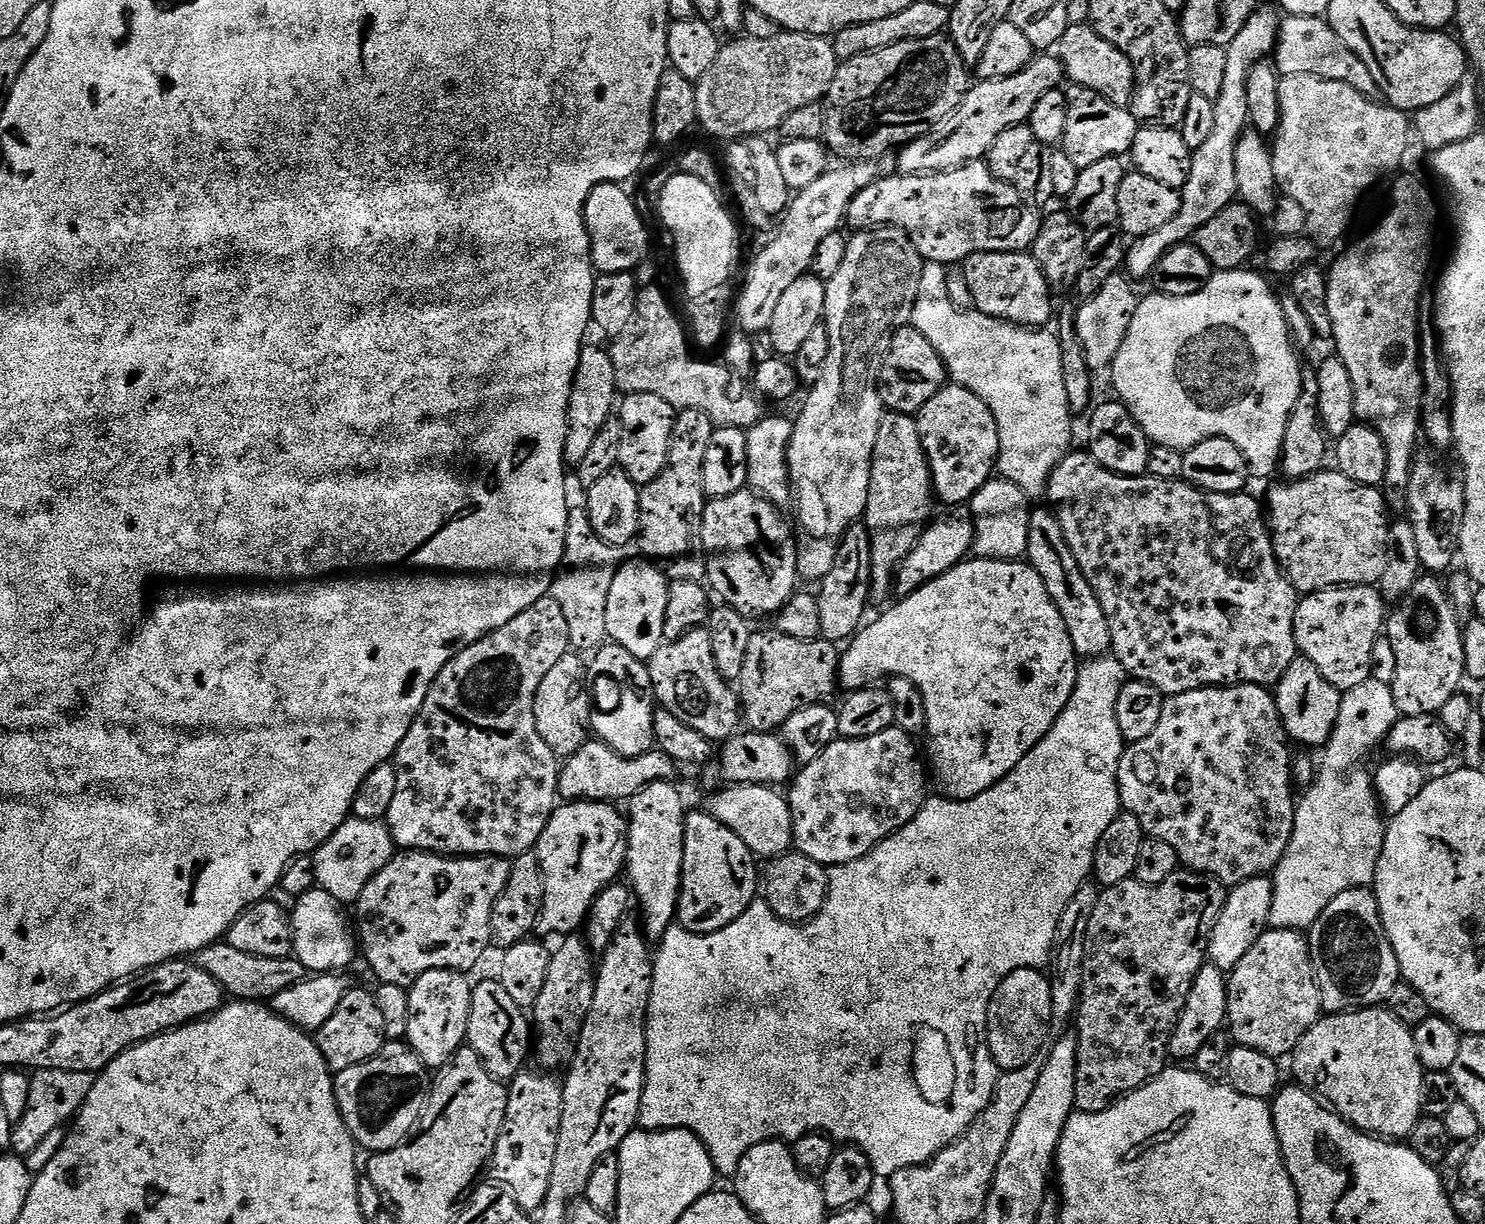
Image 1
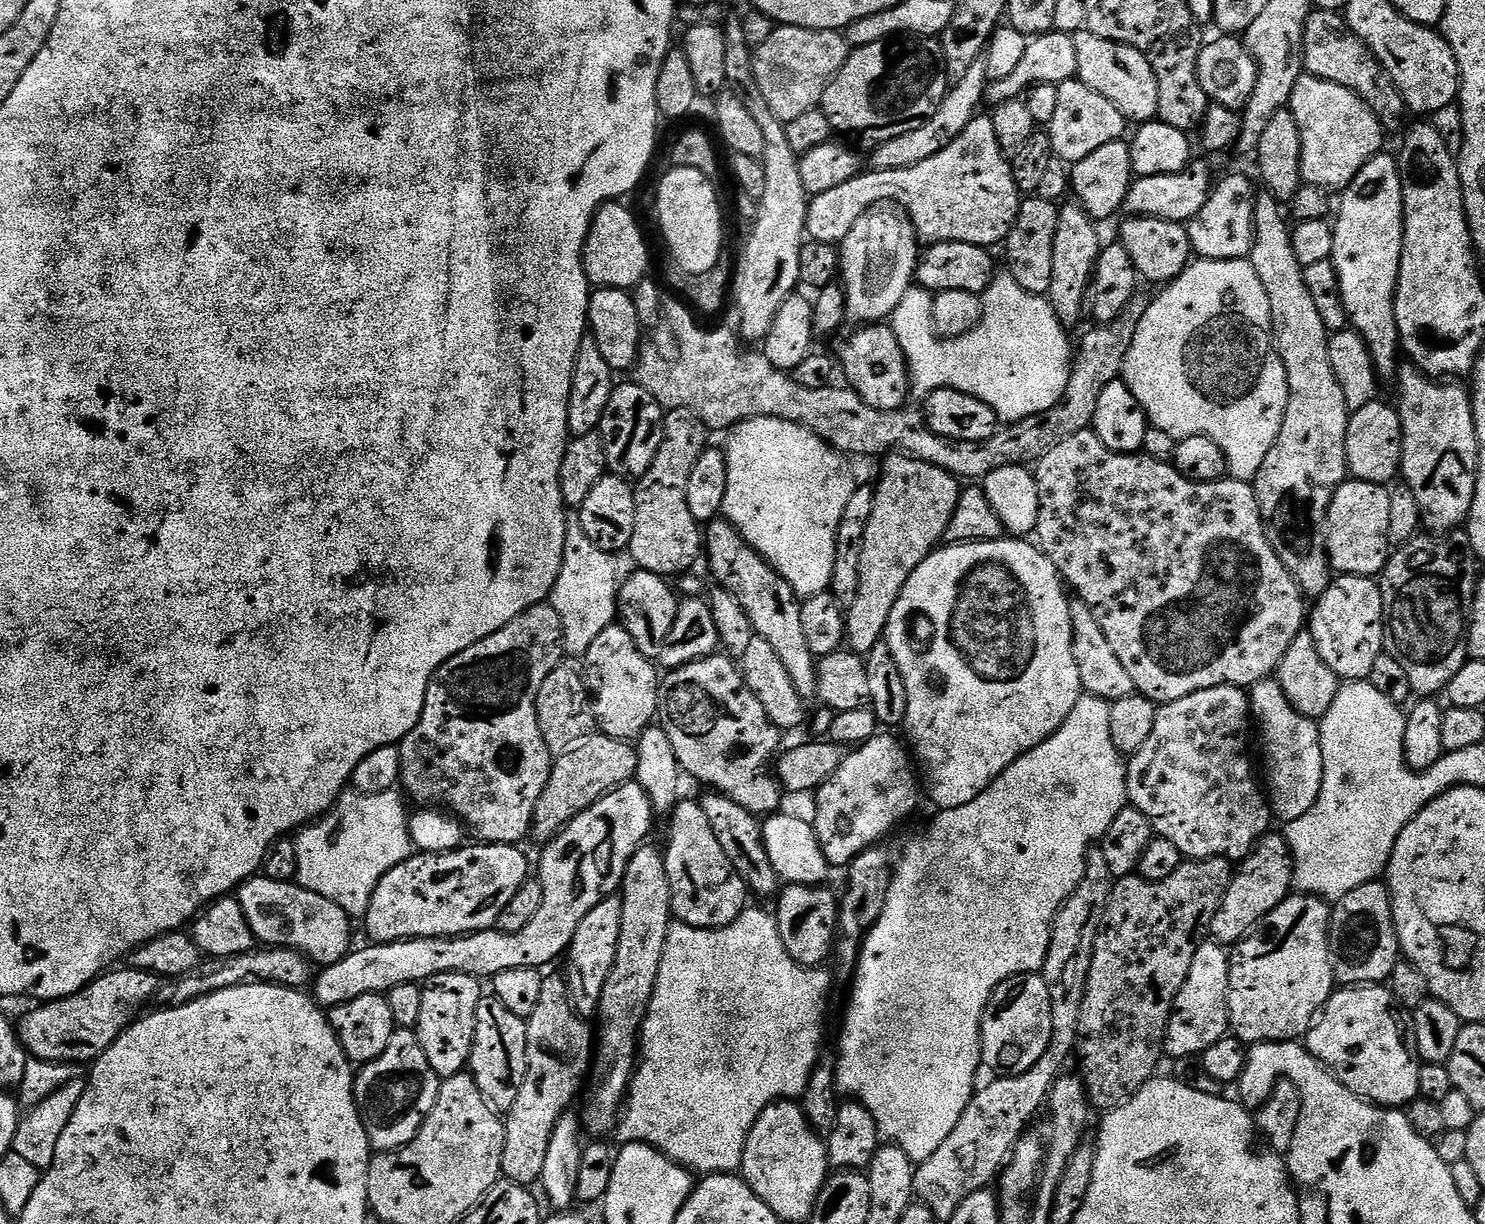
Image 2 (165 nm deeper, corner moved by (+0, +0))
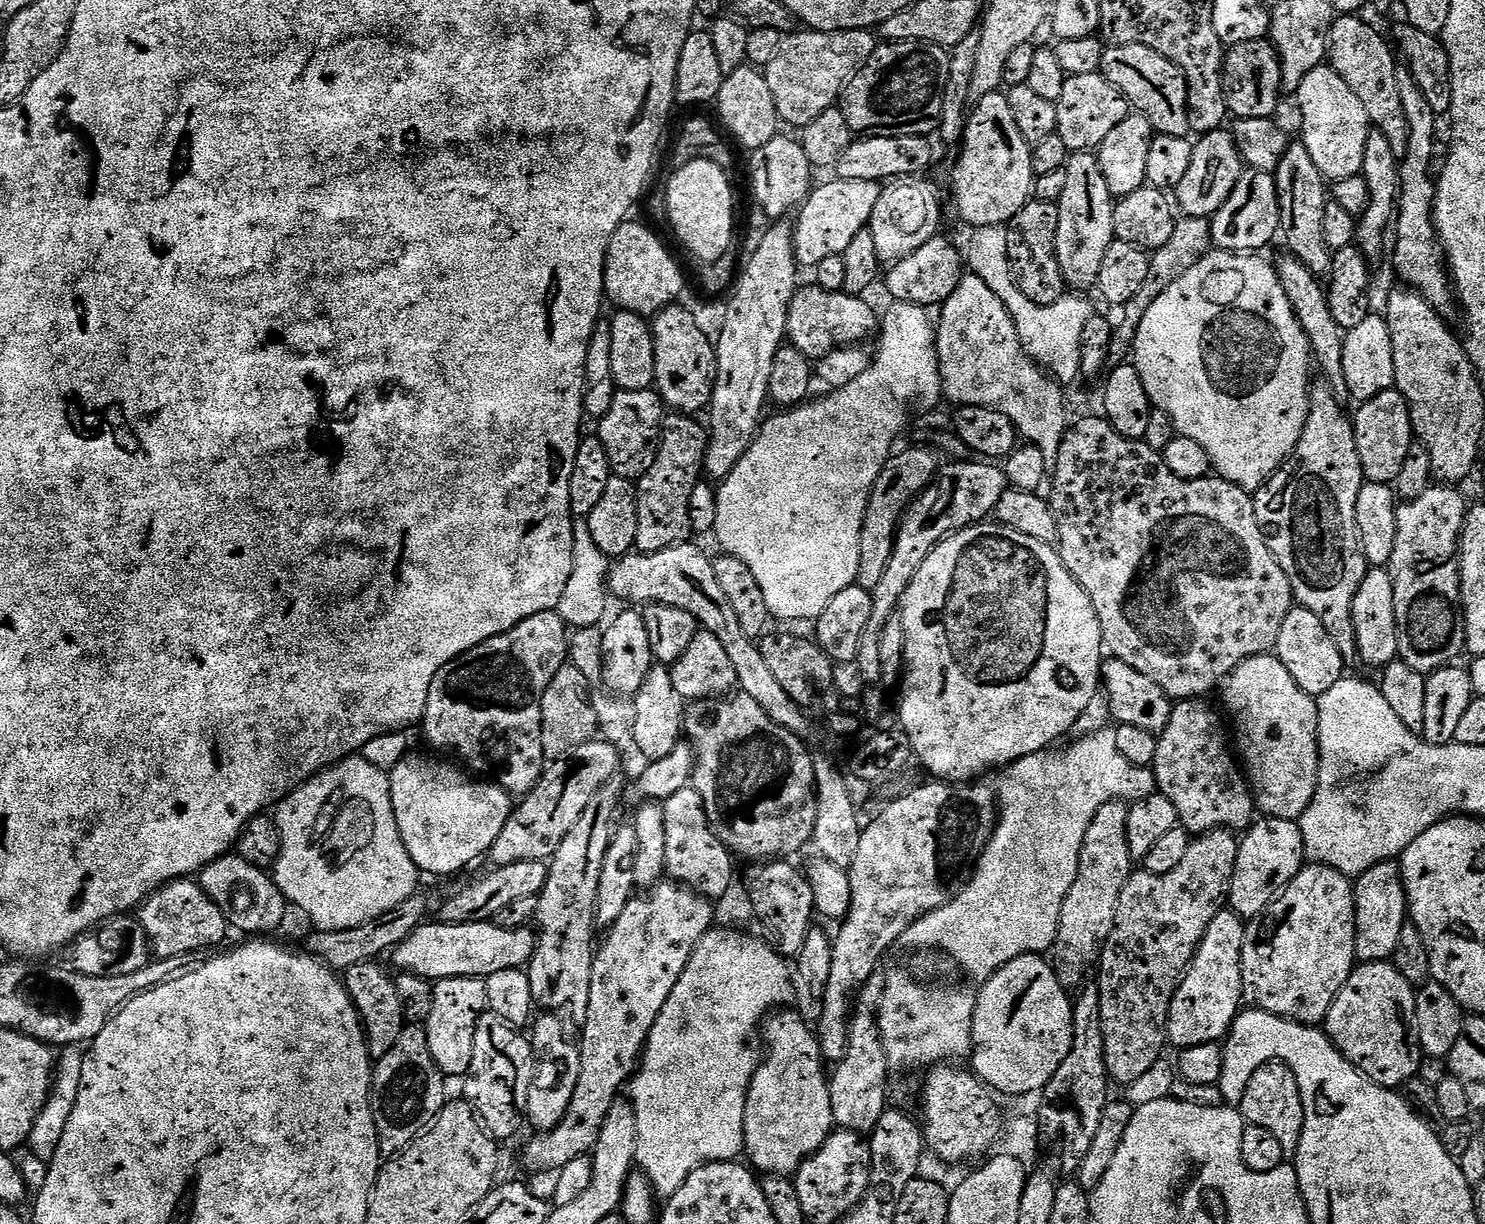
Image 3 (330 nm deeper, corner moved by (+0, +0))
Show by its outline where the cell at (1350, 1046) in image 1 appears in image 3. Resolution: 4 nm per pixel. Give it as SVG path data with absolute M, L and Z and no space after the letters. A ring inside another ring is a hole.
M1379 960L1369 964L1360 962L1352 969L1346 986L1334 998L1334 1006L1330 1006L1328 1017L1322 1025L1323 1031L1328 1033L1332 1044L1345 1058L1355 1066L1363 1076L1368 1076L1384 1088L1399 1089L1401 1084L1408 1080L1417 1079L1422 1053L1420 1044L1416 1041L1416 1029L1414 1027L1414 1006L1416 1005L1417 989L1391 962Z

